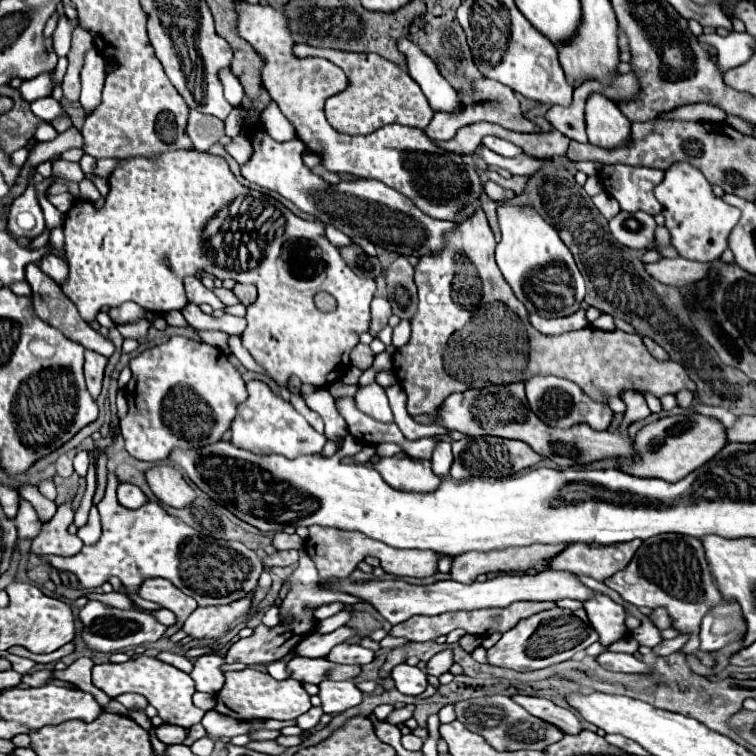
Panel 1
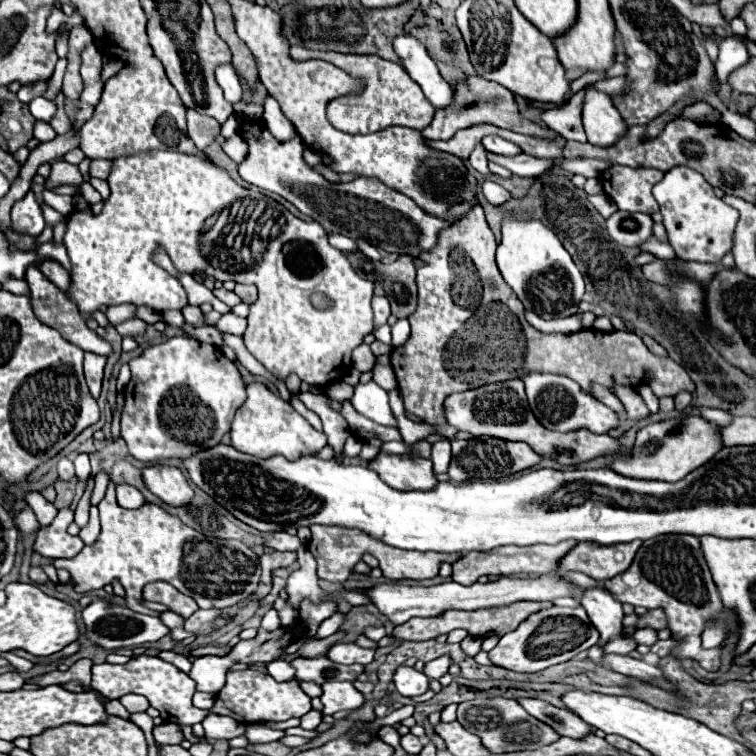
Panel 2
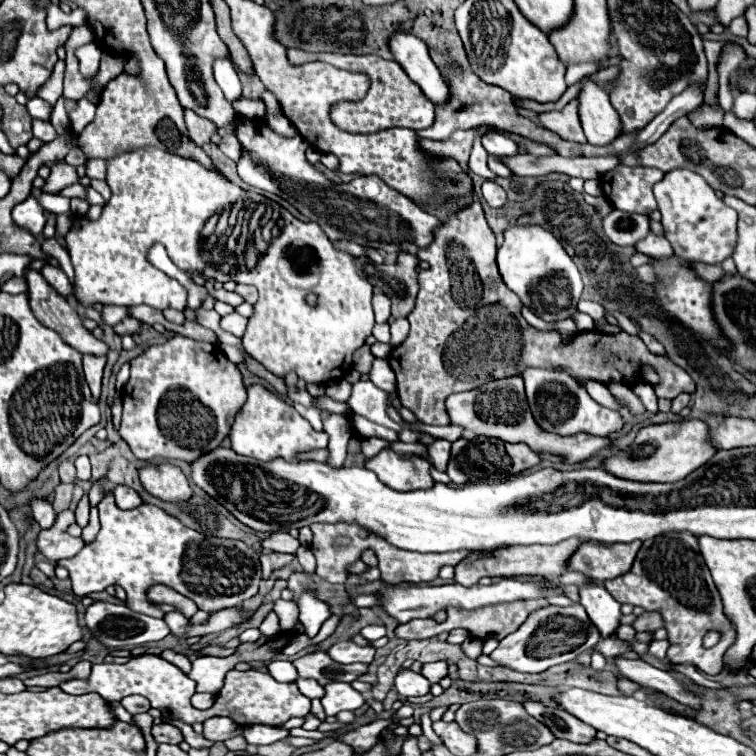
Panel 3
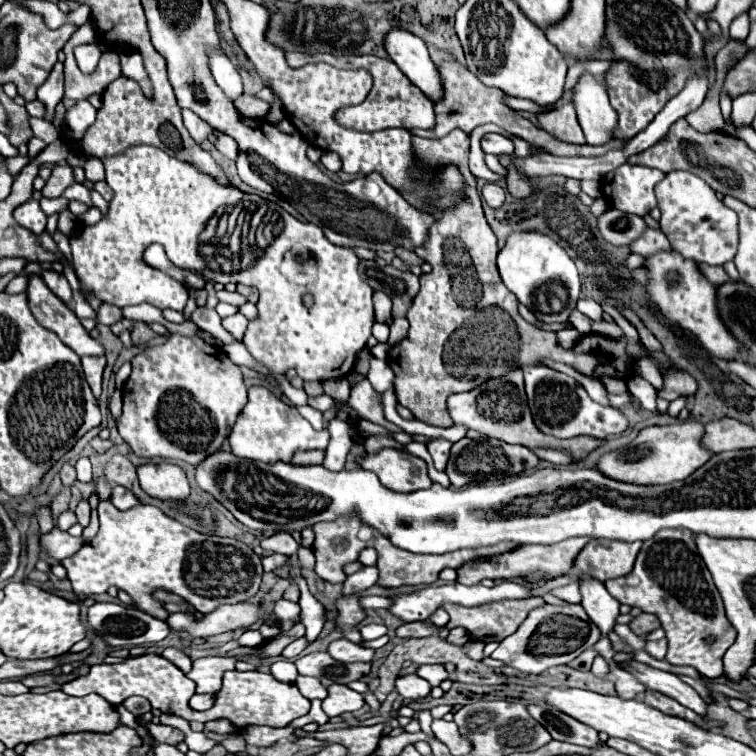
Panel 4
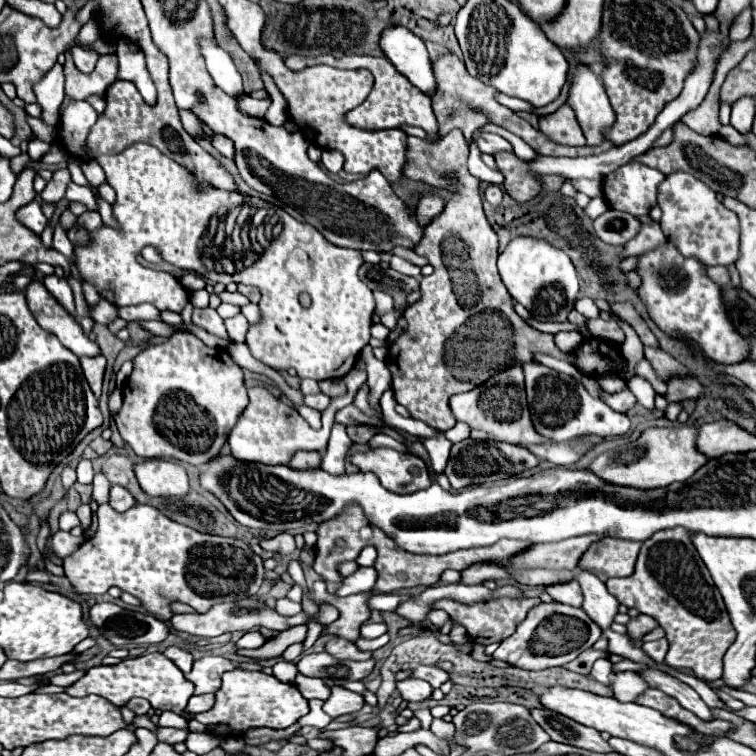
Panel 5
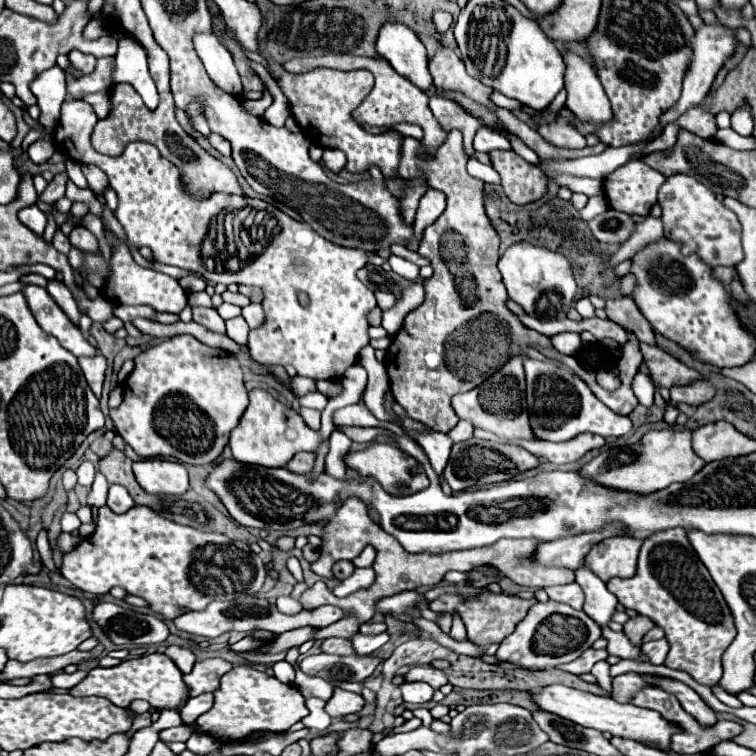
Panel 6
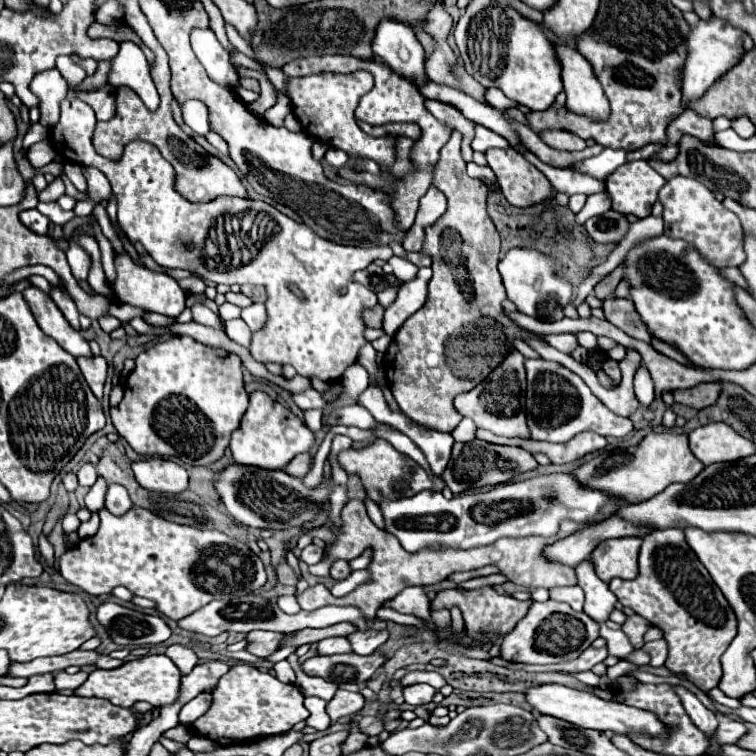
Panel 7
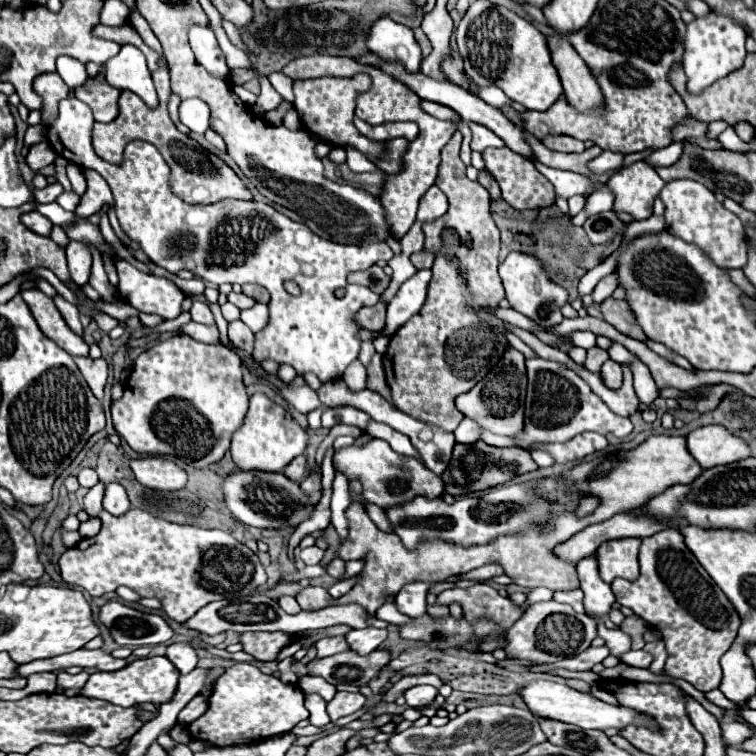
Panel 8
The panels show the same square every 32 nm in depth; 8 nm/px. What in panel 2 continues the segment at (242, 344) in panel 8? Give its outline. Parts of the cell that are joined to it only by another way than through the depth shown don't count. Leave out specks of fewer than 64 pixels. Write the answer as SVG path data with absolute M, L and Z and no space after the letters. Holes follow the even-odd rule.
M224 314L216 324L214 324L216 330L220 332L226 332L226 334L236 334L236 336L242 336L244 330L246 330L246 318L240 318L236 314Z

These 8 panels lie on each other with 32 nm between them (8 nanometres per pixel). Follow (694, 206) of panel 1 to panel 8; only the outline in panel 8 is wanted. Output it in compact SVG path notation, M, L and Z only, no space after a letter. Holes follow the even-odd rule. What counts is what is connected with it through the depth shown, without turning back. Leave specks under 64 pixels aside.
M672 180L668 182L660 198L666 206L664 218L666 218L666 230L672 236L678 236L690 244L696 244L716 266L720 268L742 268L748 260L746 256L746 232L742 222L738 220L736 214L728 212L716 196L704 188L704 184L696 180Z

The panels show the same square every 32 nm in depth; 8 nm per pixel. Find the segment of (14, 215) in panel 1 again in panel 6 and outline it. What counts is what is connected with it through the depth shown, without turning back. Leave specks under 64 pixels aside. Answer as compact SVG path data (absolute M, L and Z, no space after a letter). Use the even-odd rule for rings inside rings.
M34 204L34 206L28 206L28 208L22 208L20 212L18 212L18 220L24 224L24 226L28 226L32 232L36 232L36 234L42 234L44 232L44 228L46 228L46 218L44 218L44 212Z

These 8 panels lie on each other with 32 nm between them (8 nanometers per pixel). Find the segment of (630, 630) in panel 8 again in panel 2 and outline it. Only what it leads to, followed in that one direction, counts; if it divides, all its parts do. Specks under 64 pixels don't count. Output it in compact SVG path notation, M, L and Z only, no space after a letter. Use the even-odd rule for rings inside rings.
M658 608L658 610L650 610L648 614L640 616L638 620L638 628L642 626L650 626L654 630L662 630L662 628L668 628L668 622L666 622L666 616L664 616L664 610Z

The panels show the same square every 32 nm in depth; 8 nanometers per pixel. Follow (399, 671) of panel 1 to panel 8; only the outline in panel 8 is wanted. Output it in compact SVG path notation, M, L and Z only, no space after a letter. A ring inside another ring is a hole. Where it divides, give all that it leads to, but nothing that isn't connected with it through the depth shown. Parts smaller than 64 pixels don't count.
M412 686L404 692L406 704L412 708L424 708L428 704L432 704L434 696L438 694L438 690L434 686Z

